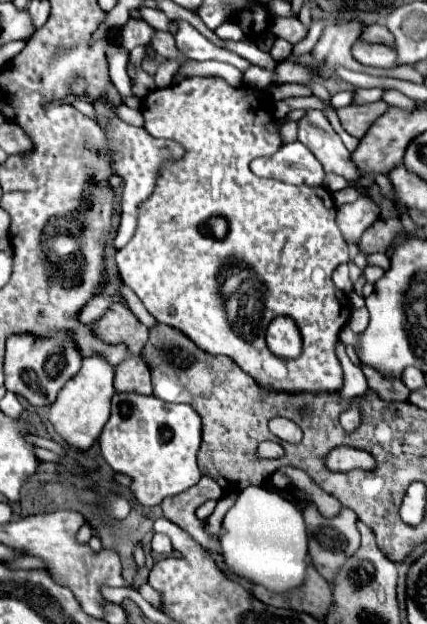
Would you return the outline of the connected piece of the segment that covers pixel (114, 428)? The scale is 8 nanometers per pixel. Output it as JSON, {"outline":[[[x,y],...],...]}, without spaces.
{"outline":[[[116,393],[112,397],[112,415],[98,441],[106,463],[132,479],[130,491],[144,507],[160,505],[164,497],[190,489],[202,477],[196,465],[202,421],[190,405],[166,403],[152,395]]]}

